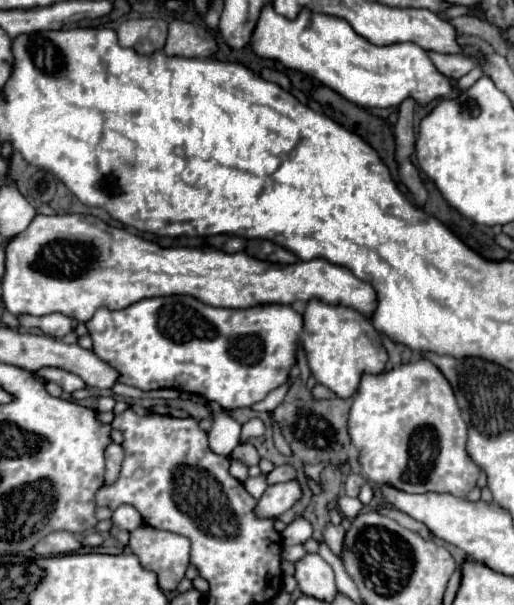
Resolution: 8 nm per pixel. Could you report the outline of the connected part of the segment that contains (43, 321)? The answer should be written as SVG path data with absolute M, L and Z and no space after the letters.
M52 313L52 315L46 315L46 317L32 317L32 315L20 315L18 317L20 325L22 327L38 327L42 329L44 335L50 335L50 337L56 337L56 339L62 339L64 335L68 335L72 331L72 321L60 313Z

